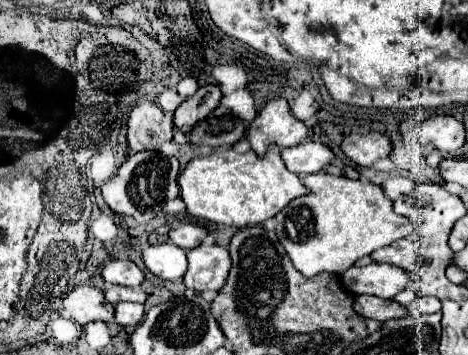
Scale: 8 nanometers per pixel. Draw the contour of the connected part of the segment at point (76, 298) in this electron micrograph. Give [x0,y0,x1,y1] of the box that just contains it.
[63,286,113,326]

